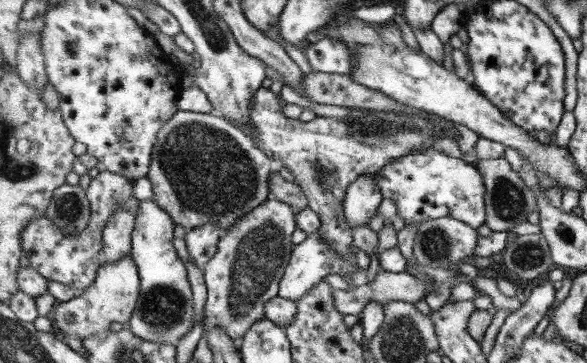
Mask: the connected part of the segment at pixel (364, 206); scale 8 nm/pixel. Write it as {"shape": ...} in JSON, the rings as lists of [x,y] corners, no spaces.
{"shape":[[[367,173],[348,187],[345,210],[347,223],[352,227],[352,231],[360,225],[369,223],[375,215],[378,215],[384,195],[376,179],[376,174]]]}

